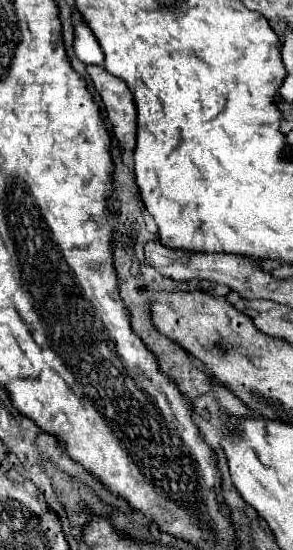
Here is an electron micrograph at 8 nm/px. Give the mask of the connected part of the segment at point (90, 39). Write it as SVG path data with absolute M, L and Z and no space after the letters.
M81 22L75 28L75 54L83 64L103 64L103 52L99 48L99 42L95 40L93 32L87 28L85 22Z

